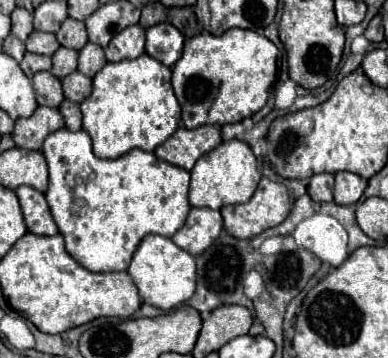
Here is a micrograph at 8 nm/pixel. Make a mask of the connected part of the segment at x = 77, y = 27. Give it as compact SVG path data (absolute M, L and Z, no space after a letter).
M67 18L61 24L61 30L57 32L57 40L61 46L71 48L71 50L81 50L87 44L87 32L85 32L85 24L75 20L75 18Z

